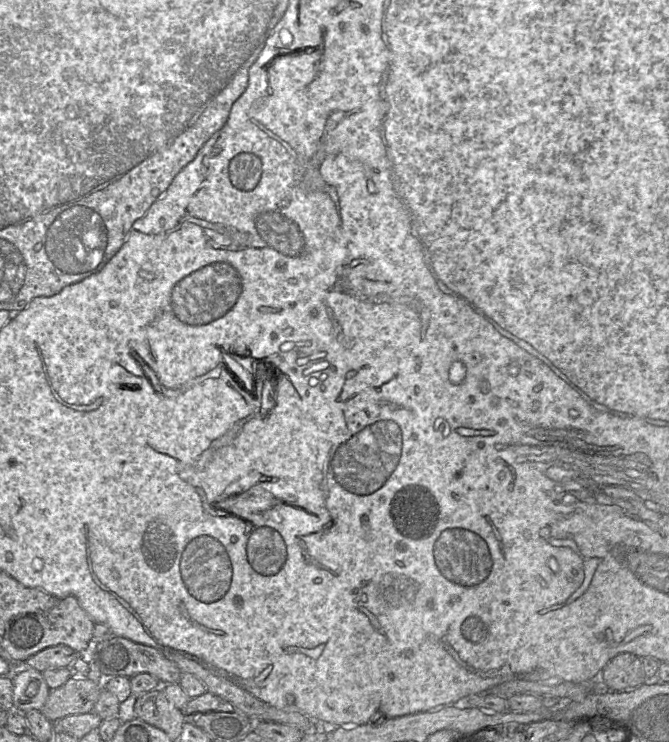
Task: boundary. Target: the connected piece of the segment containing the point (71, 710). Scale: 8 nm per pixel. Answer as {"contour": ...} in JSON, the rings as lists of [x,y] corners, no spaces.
{"contour":[[[70,677],[62,686],[50,689],[48,698],[40,712],[50,722],[69,715],[91,712],[102,689],[103,681]]]}

